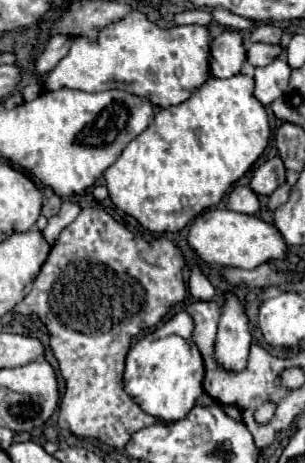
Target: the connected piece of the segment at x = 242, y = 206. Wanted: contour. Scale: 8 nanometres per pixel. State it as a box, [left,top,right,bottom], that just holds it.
[227,186,259,214]

